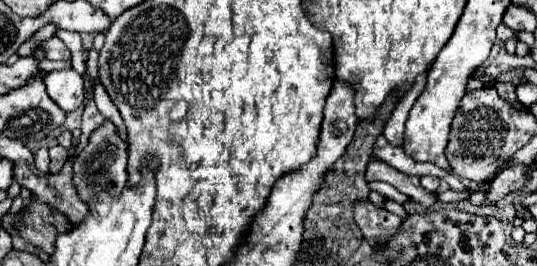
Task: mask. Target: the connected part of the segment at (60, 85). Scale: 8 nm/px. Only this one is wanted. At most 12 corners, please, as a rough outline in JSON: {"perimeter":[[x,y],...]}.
{"perimeter":[[75,69],[45,77],[49,97],[67,113],[85,105]]}

